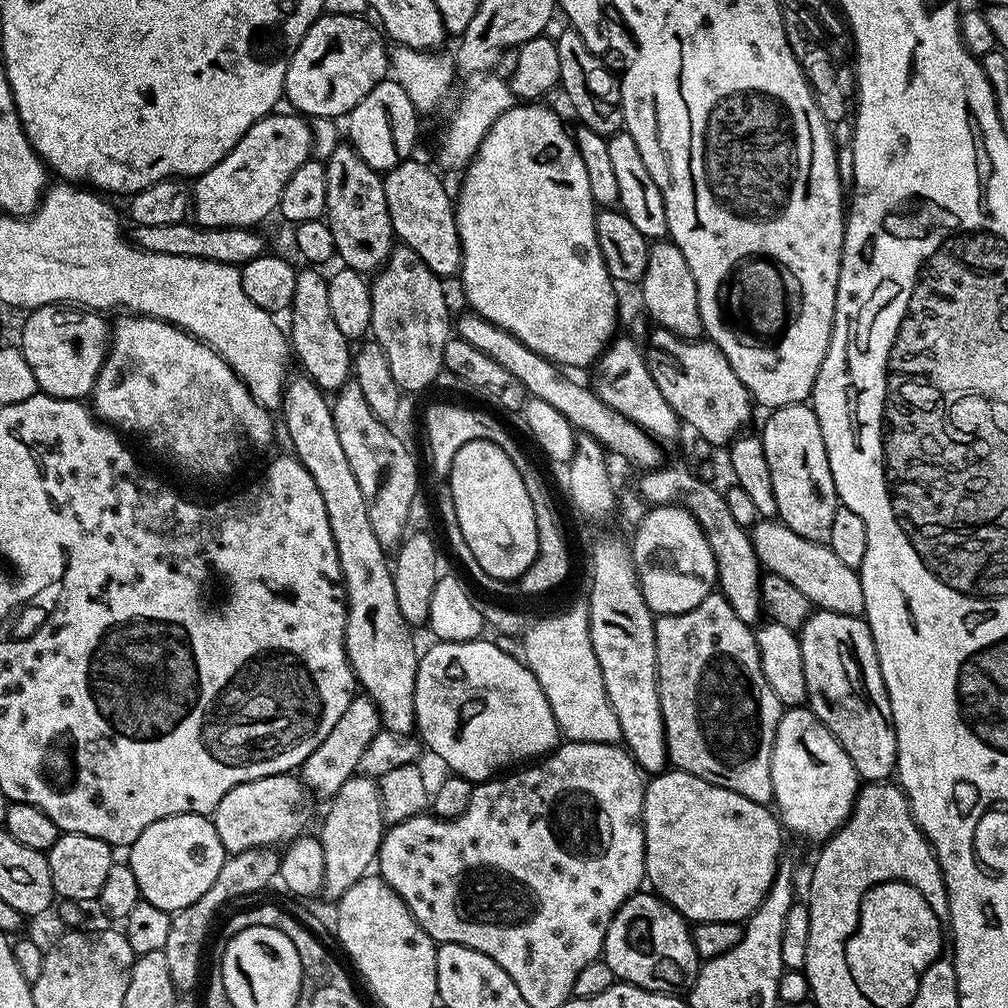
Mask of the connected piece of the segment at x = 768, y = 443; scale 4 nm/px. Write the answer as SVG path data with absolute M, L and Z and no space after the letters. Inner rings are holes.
M807 403L773 408L769 416L772 417L764 424L762 439L766 463L770 466L770 478L774 481L776 516L780 523L794 530L794 534L827 544L838 497L834 474L830 474L826 442L822 442L822 426L818 426L818 418Z

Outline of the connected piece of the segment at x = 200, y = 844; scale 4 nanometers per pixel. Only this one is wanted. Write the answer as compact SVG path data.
M198 812L162 818L146 826L127 852L126 862L134 870L140 899L170 914L181 912L190 902L198 902L214 886L214 878L218 878L218 870L222 870L226 859L215 823Z

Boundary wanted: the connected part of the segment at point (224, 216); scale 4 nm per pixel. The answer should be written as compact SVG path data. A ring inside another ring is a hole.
M269 114L263 116L210 170L206 170L200 176L195 177L190 188L190 195L194 201L194 220L204 228L250 228L260 226L260 223L267 218L271 212L275 213L280 207L282 190L286 187L286 182L290 182L290 174L302 166L312 156L311 123L303 115L291 114L292 116L276 116Z

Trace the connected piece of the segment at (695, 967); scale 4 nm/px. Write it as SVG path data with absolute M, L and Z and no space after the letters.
M648 890L635 892L614 914L606 930L602 959L614 970L617 981L671 993L683 984L691 985L702 963L694 950L689 921Z

